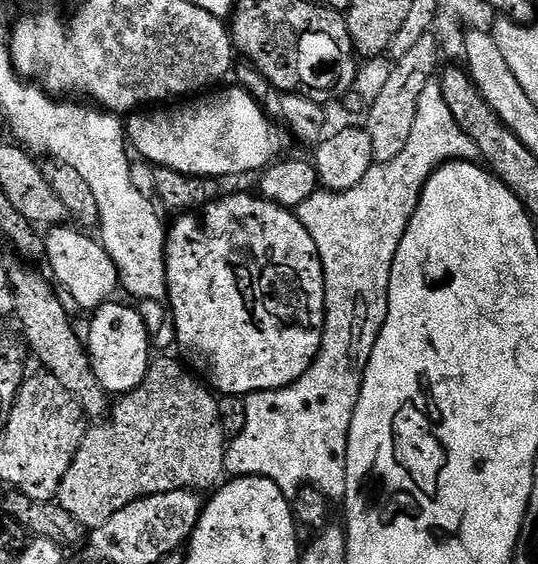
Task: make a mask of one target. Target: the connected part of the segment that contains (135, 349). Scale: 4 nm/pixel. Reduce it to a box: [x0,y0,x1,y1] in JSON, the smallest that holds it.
[85,302,153,394]

